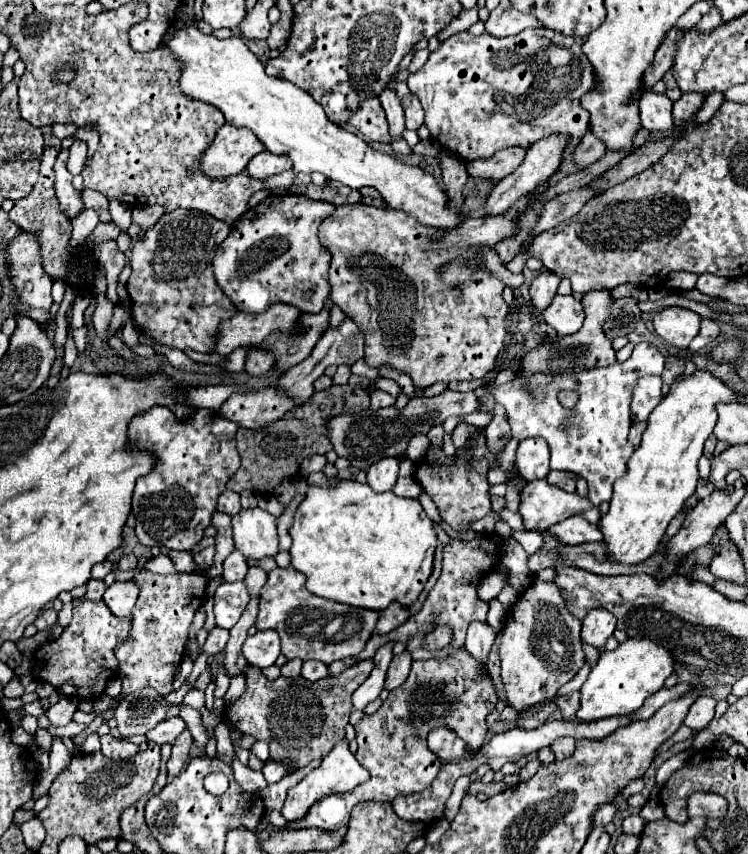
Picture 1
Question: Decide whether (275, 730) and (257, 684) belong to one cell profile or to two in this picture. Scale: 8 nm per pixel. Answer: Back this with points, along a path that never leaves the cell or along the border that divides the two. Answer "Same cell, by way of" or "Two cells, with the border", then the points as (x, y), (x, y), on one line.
Same cell, by way of (266, 710)

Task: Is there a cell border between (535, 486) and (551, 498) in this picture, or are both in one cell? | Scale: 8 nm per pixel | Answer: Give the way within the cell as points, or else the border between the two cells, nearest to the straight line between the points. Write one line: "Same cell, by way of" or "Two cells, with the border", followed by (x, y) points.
Same cell, by way of (543, 492)

